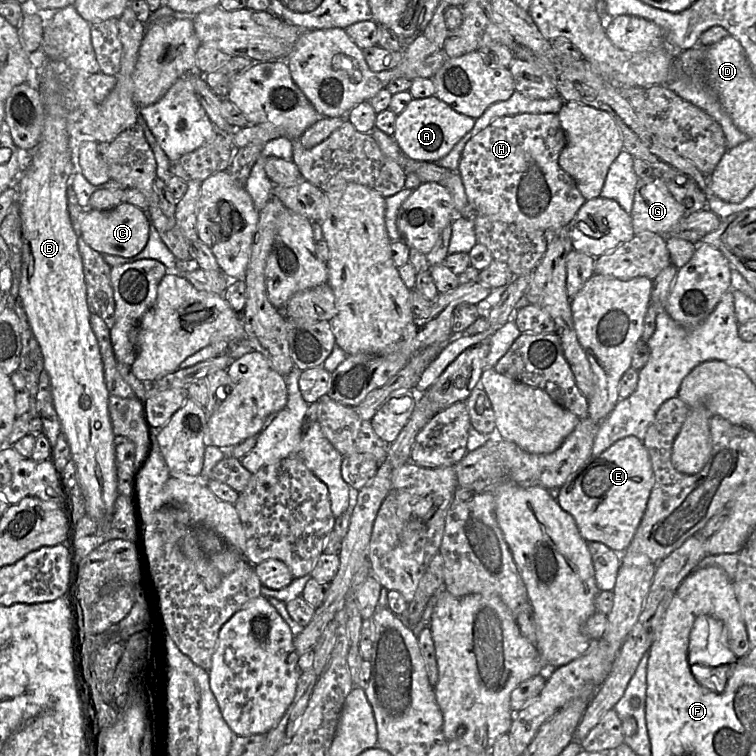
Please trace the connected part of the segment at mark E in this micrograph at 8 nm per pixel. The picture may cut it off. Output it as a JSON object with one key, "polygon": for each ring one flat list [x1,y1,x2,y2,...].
{"polygon":[[627,436,571,474,560,488,557,502,574,518,584,540,600,542,623,553,642,520,653,485,654,474,646,447,637,437]]}

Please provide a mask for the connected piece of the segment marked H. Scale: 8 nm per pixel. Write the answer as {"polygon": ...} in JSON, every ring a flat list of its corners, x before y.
{"polygon":[[523,113,494,119,466,143,459,161,457,173,467,195,470,213,547,233,568,226,586,199,573,178,558,164,559,154,565,145,565,133,557,114]]}

